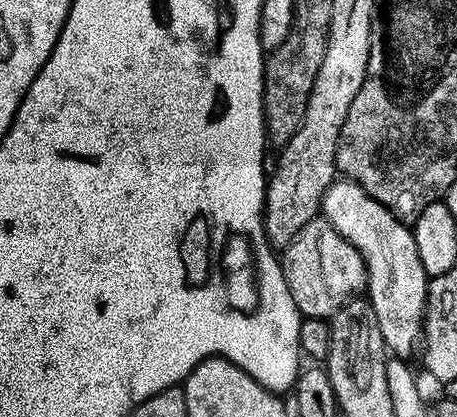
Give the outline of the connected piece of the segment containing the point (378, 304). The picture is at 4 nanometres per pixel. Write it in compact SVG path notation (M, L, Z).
M335 180L326 189L322 198L321 213L329 220L344 240L357 248L366 264L366 286L370 307L376 312L380 332L387 347L397 357L406 360L414 350L414 341L419 341L420 327L426 311L429 275L420 263L419 252L414 243L411 227L395 218L392 211L384 208L364 188L349 180Z

